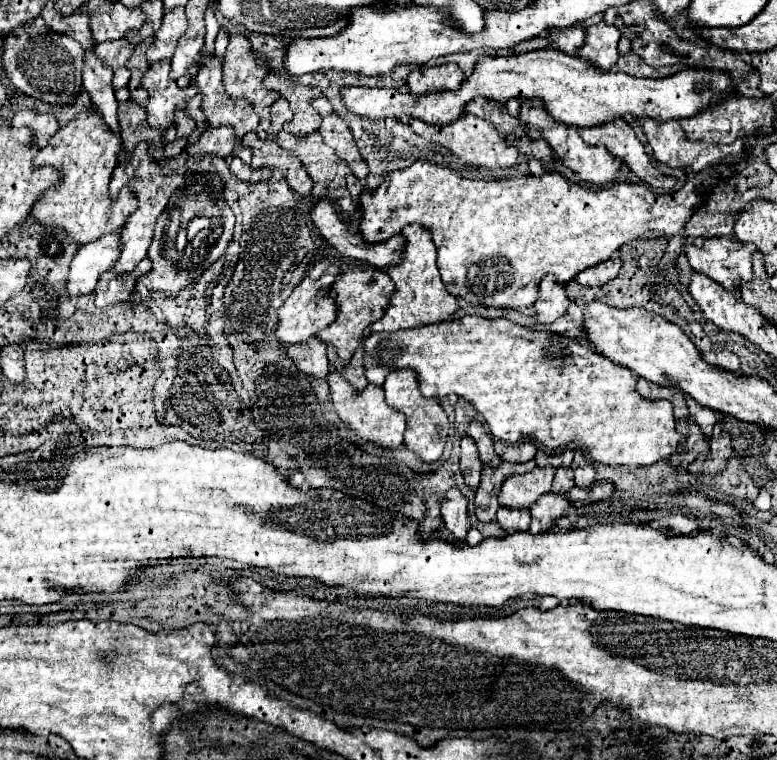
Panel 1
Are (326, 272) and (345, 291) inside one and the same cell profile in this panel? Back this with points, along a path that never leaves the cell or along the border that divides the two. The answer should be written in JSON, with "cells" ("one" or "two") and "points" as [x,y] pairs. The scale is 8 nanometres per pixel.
{"cells":"two","points":[[317,336],[324,328],[327,328],[334,322],[337,316],[338,307],[335,305],[335,300],[332,298],[330,291],[339,273]]}

